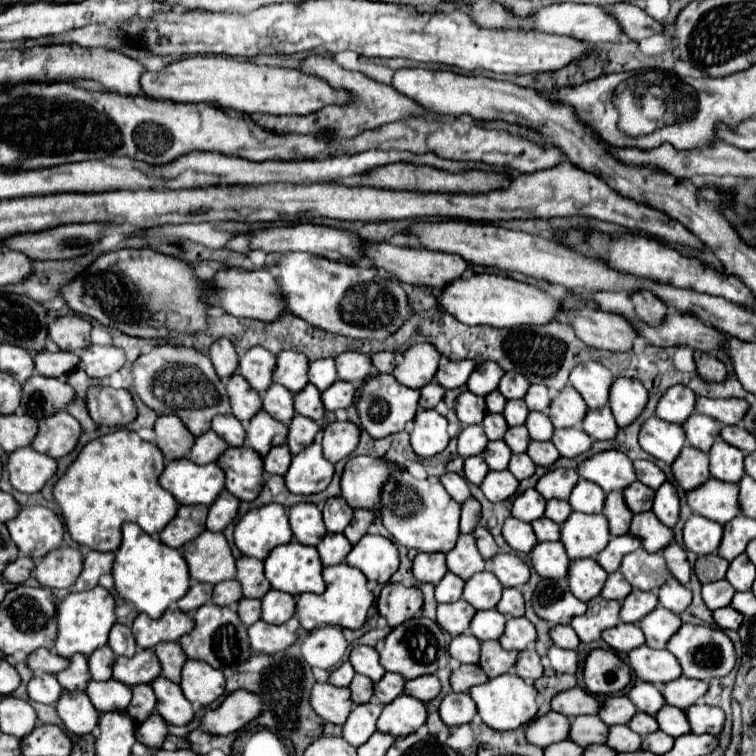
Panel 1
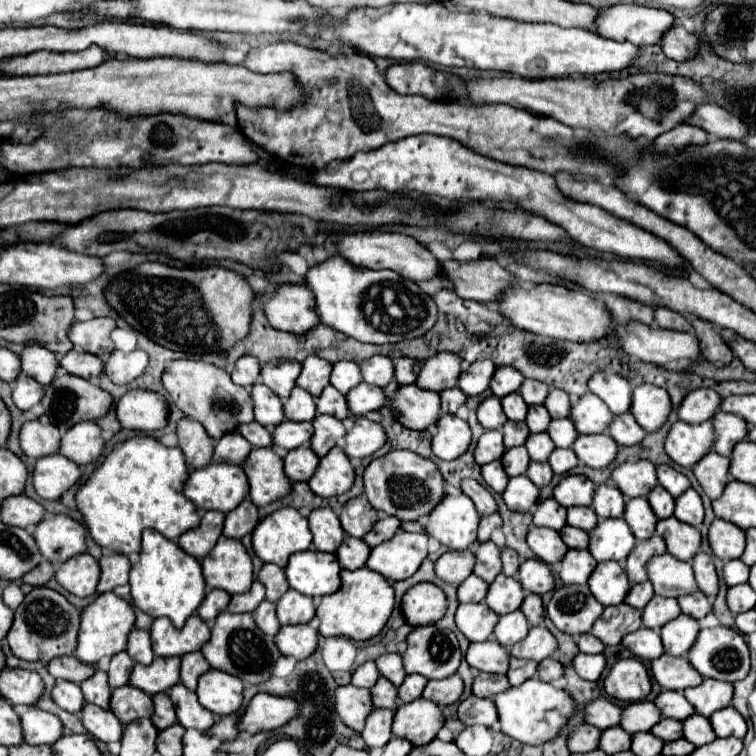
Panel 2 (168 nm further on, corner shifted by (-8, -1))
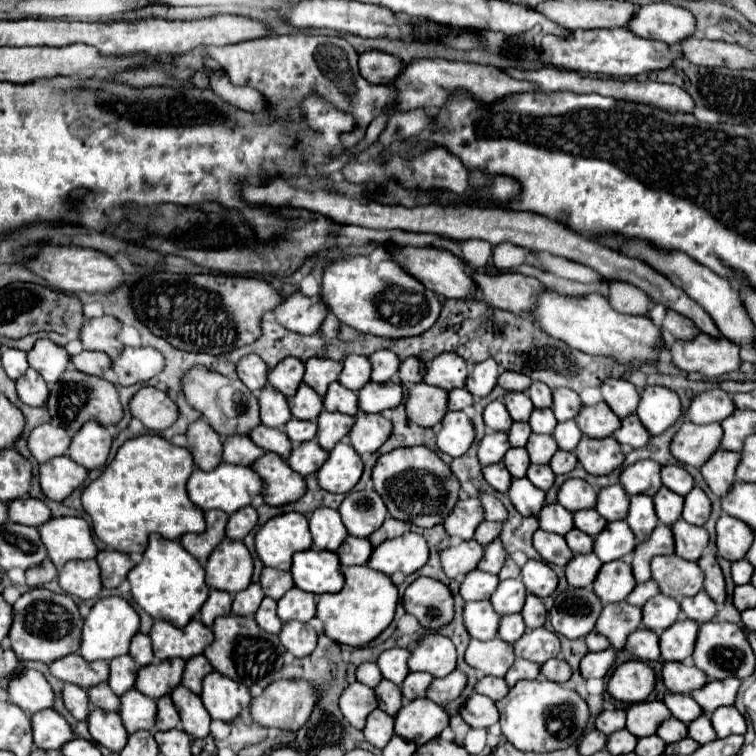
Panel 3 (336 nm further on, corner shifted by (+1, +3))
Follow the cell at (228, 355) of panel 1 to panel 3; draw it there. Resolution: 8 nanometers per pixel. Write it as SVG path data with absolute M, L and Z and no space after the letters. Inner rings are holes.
M248 354L242 360L238 360L238 364L236 364L236 376L252 392L258 392L262 388L262 384L266 384L266 370L268 370L268 366L256 354Z

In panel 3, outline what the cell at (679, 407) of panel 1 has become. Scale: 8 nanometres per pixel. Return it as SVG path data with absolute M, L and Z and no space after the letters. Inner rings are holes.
M714 388L696 394L686 410L686 418L694 424L710 424L722 422L726 416L734 412L734 404L728 392Z

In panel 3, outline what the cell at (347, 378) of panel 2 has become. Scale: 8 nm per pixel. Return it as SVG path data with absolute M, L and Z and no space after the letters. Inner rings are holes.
M348 356L342 362L342 372L338 376L338 382L344 388L350 390L360 390L366 382L370 380L370 362L366 362L366 358L362 356Z

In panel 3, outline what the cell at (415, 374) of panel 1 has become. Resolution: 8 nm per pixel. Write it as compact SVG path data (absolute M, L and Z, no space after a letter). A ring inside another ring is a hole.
M444 352L426 366L424 382L430 386L452 390L452 388L462 388L466 376L468 376L466 362L454 352Z

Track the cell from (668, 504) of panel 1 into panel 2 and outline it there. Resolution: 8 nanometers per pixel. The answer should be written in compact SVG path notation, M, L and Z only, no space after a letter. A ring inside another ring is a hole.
M691 488L685 494L681 494L675 500L675 516L681 522L687 522L691 526L701 526L705 518L705 508L701 502L701 496Z

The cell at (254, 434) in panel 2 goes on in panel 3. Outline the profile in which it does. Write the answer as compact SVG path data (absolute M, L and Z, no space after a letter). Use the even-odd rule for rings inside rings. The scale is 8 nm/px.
M258 424L256 428L252 428L252 432L248 436L256 446L260 446L266 452L276 452L282 458L286 458L286 454L290 454L292 442L288 442L286 434L278 428L268 428L268 426Z

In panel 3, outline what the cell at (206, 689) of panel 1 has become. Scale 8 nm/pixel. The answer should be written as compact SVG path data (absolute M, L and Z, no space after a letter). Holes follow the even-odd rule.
M210 672L204 676L200 698L208 714L224 722L234 720L250 704L248 688L218 672Z

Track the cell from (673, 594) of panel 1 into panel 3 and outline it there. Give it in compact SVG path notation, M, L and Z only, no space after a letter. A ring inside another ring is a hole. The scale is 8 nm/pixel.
M700 590L696 596L692 598L682 598L680 602L680 608L682 608L682 614L698 624L704 624L708 620L714 618L714 614L718 612L718 606L712 602L712 598Z

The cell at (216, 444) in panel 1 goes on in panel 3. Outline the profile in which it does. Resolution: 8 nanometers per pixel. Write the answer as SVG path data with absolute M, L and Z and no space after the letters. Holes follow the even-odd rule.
M232 434L224 440L222 460L228 462L228 464L250 466L262 454L264 454L264 450L254 446L254 442L250 442L250 438L246 438L244 434Z

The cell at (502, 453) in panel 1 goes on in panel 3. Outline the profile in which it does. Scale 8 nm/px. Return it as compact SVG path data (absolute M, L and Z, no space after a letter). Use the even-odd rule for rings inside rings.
M510 448L504 454L504 466L512 474L512 478L526 476L526 468L530 466L530 458L526 454L526 448Z

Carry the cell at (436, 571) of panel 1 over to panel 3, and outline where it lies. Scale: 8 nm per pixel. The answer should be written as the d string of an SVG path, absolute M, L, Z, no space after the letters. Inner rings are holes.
M468 540L468 542L460 542L458 546L444 548L440 552L440 564L448 578L460 580L466 572L476 568L482 554L484 554L484 548L476 540Z

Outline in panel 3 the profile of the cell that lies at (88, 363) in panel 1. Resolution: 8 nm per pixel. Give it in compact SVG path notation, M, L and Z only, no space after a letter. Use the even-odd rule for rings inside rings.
M124 348L112 358L112 370L120 386L146 382L164 368L164 358L154 348Z

